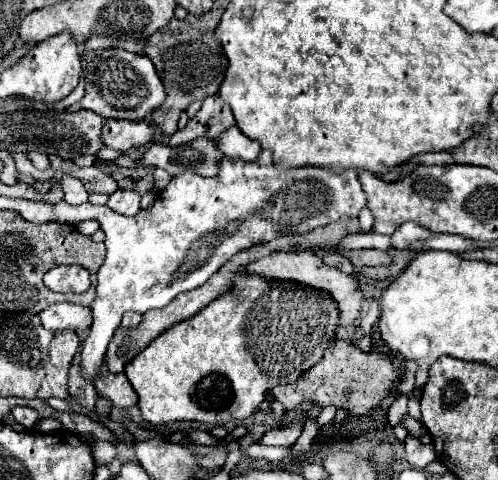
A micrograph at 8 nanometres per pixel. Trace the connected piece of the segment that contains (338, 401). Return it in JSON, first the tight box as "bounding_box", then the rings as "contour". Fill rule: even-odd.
{"bounding_box":[270,340,400,416],"contour":[[[332,340],[326,348],[322,360],[314,364],[300,380],[270,388],[270,394],[284,404],[286,410],[294,410],[304,400],[316,402],[320,408],[336,406],[346,410],[352,416],[370,416],[374,408],[382,404],[382,400],[390,394],[392,386],[400,380],[400,364],[380,352],[362,352],[354,342],[348,340]]]}

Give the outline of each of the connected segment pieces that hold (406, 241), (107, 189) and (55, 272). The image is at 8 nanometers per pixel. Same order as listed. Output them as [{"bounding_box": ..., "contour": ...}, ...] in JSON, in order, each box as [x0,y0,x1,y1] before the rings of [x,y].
[{"bounding_box":[392,222,432,250],"contour":[[[406,222],[392,234],[392,244],[398,250],[410,250],[412,246],[416,246],[418,240],[428,240],[430,236],[432,232],[428,228],[418,226],[416,222]]]},{"bounding_box":[50,156,118,194],"contour":[[[56,156],[50,158],[50,164],[54,166],[54,170],[62,170],[68,176],[78,178],[88,194],[112,194],[114,190],[118,190],[118,184],[114,178],[110,178],[108,174],[104,174],[98,166],[90,166],[90,168],[80,168],[70,160],[60,160]]]},{"bounding_box":[44,266,90,294],"contour":[[[56,266],[44,274],[44,284],[54,292],[82,294],[90,288],[90,276],[82,266]]]}]

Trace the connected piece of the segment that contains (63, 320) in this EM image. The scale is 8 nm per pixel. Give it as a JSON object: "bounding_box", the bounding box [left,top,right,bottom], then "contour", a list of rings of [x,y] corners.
{"bounding_box":[40,304,92,332],"contour":[[[52,304],[46,310],[42,310],[40,320],[44,328],[50,328],[52,332],[64,332],[64,330],[86,330],[92,324],[92,312],[86,306],[80,304]]]}

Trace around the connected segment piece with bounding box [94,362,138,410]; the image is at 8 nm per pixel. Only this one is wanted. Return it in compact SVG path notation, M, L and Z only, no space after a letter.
M106 362L100 366L100 374L94 380L94 384L96 384L98 394L108 398L114 404L114 408L128 410L130 406L134 406L138 402L138 396L136 396L132 384L128 382L126 374L124 372L118 372L118 374L108 372Z

